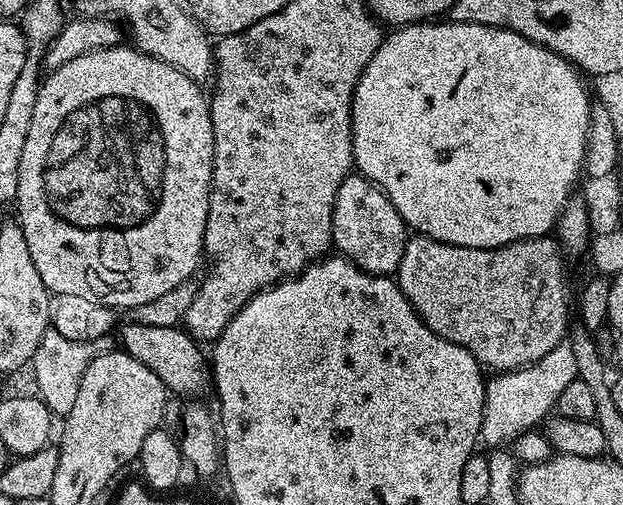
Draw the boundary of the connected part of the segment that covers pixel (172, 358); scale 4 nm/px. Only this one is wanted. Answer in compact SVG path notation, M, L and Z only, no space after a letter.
M127 321L120 324L117 329L117 336L121 344L122 352L129 354L137 363L145 363L157 379L172 394L180 393L183 399L199 399L203 392L210 390L213 385L213 378L209 368L208 358L197 344L194 337L187 332L186 328L167 326L149 327L141 326L139 323Z

